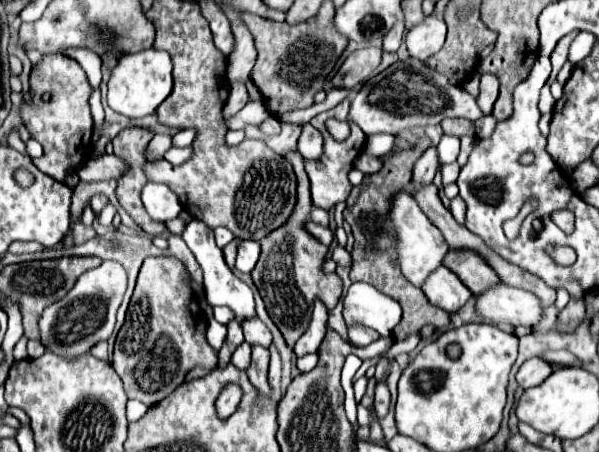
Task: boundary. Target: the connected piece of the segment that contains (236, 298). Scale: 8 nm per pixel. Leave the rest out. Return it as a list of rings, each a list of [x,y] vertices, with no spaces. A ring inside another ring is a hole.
[[[192,219],[184,233],[182,233],[182,239],[186,241],[186,245],[190,247],[190,251],[194,253],[196,261],[200,263],[200,267],[204,269],[204,295],[208,299],[208,303],[214,307],[214,305],[226,305],[228,309],[232,309],[232,313],[236,315],[238,321],[248,321],[248,319],[254,319],[256,317],[256,311],[254,311],[254,297],[252,297],[252,289],[240,281],[232,271],[230,267],[226,265],[224,261],[224,255],[222,255],[222,249],[216,245],[214,241],[214,233],[210,227],[206,227],[202,221],[196,221]]]

